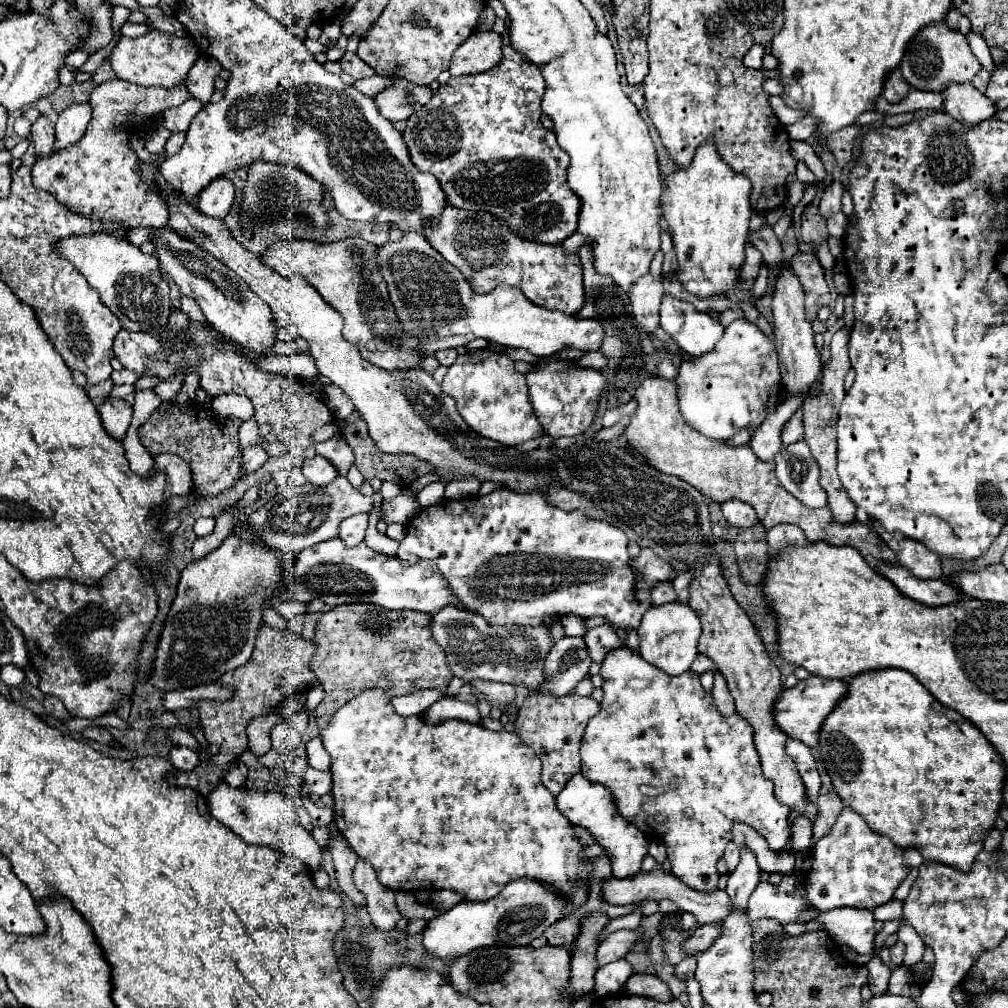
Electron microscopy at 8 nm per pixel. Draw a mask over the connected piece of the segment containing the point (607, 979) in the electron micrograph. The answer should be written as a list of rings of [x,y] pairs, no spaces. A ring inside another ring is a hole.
[[[624,959],[620,961],[614,961],[614,963],[608,963],[604,967],[600,967],[596,971],[596,977],[594,977],[594,989],[598,991],[598,995],[606,997],[606,995],[614,995],[618,993],[618,989],[628,981],[628,977],[632,975],[632,965]]]

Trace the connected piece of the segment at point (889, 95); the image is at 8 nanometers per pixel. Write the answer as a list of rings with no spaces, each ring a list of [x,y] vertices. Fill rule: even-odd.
[[[892,69],[890,75],[886,75],[882,89],[884,89],[882,95],[884,95],[890,103],[900,103],[900,101],[908,95],[910,85],[906,83],[906,79],[902,79],[902,71],[900,71],[900,69]]]

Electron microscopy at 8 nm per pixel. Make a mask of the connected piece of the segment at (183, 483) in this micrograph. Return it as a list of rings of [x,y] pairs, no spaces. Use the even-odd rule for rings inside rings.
[[[156,455],[154,457],[156,461],[156,469],[162,469],[166,473],[166,479],[168,479],[168,491],[178,495],[178,497],[184,497],[184,495],[190,495],[194,491],[194,479],[192,479],[192,471],[190,471],[190,465],[178,457],[178,455]]]

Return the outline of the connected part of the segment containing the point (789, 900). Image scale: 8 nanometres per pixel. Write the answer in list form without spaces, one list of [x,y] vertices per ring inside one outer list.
[[[784,875],[778,885],[758,883],[750,895],[750,919],[772,917],[780,923],[796,923],[798,911],[806,911],[806,897],[802,895],[802,883],[794,875]]]

